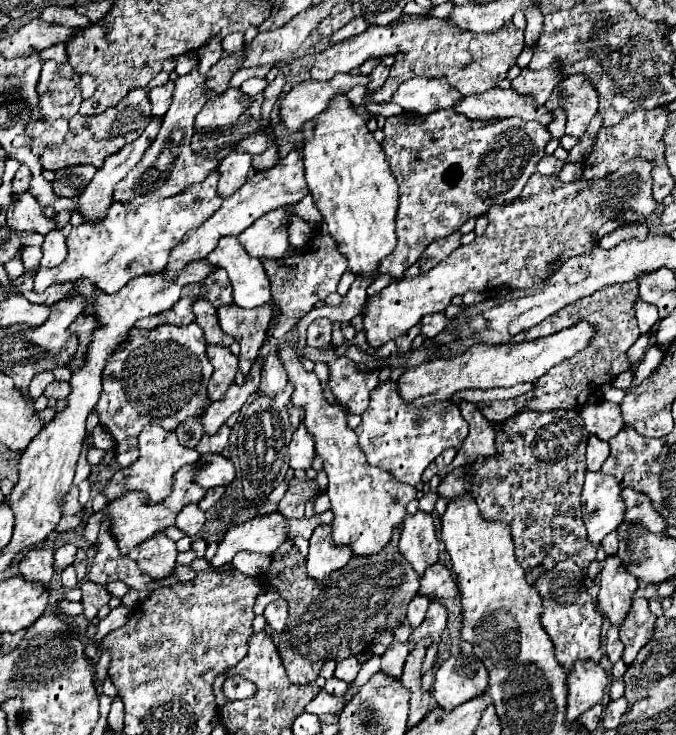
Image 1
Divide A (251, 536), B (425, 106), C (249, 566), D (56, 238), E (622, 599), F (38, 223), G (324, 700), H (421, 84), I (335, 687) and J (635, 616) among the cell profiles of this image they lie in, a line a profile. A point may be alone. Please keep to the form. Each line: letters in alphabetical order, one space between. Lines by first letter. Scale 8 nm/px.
A
B H
C
D
E
F
G
I
J

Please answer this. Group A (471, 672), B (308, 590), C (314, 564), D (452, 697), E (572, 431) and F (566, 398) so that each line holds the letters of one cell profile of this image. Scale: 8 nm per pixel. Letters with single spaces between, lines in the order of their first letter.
A D
B
C
E
F

